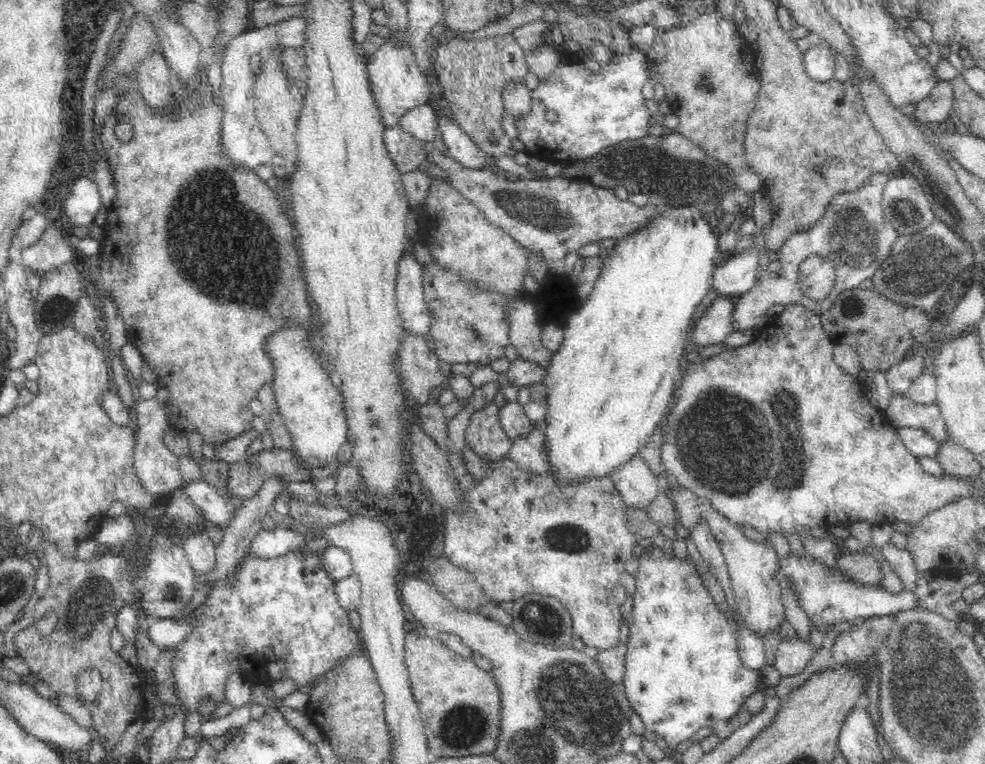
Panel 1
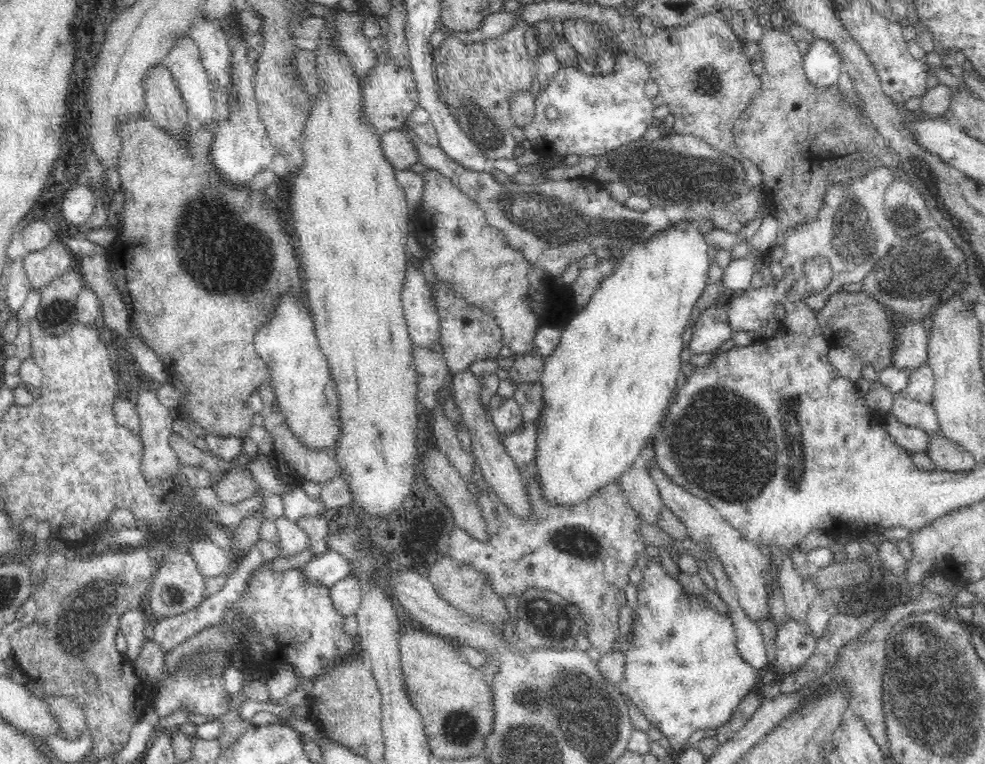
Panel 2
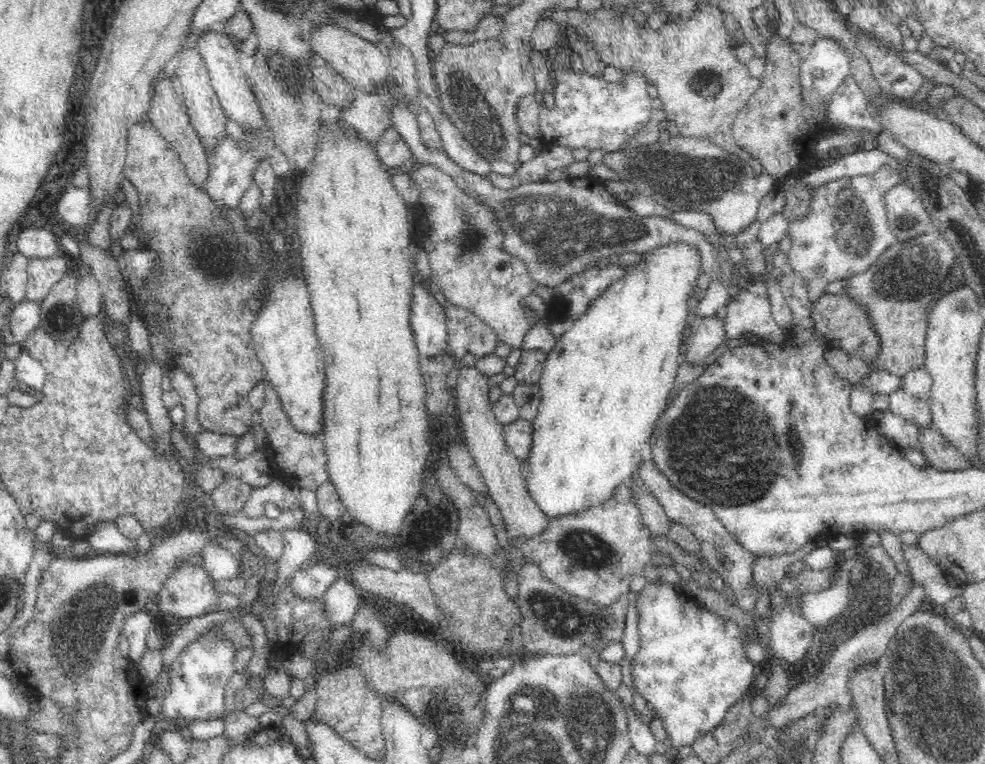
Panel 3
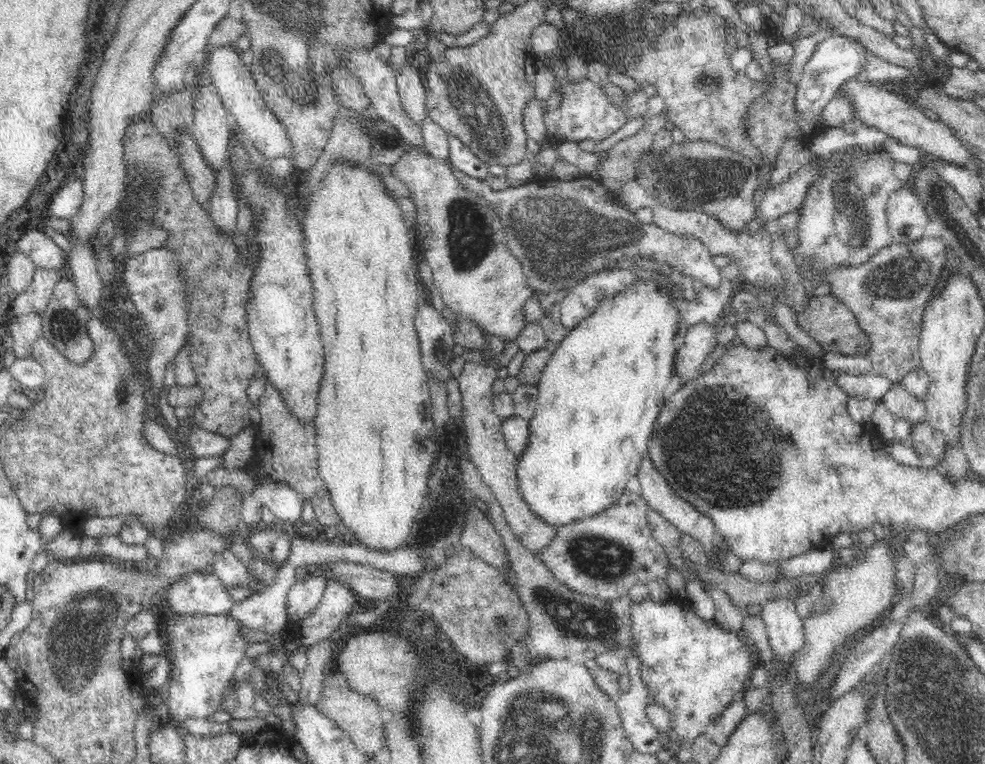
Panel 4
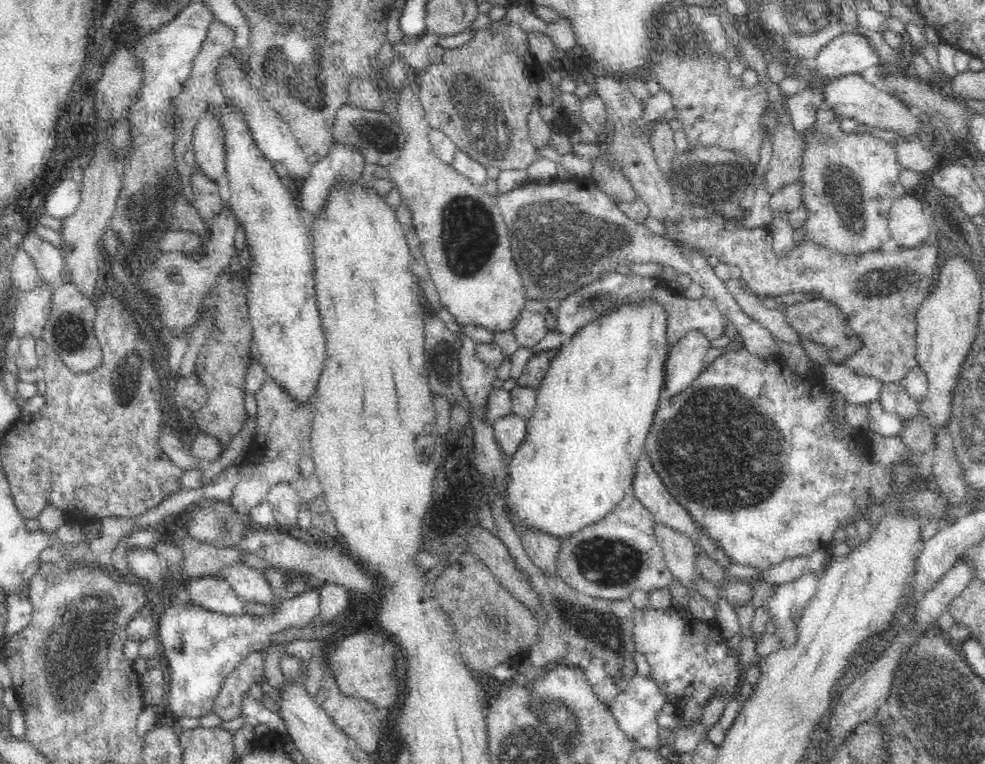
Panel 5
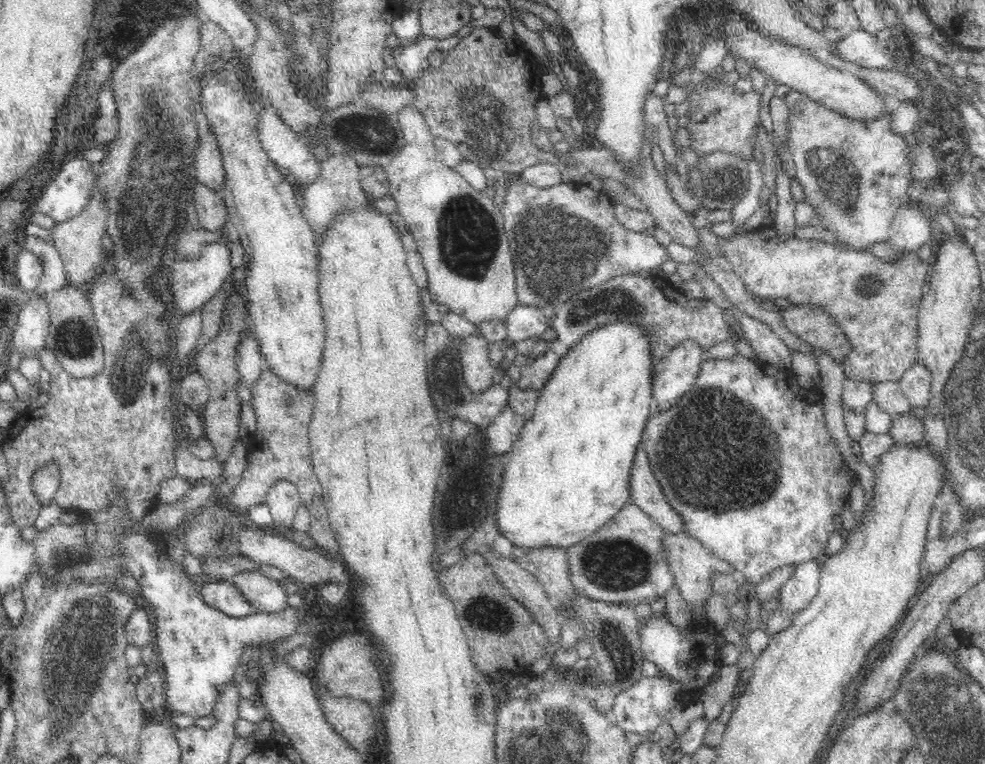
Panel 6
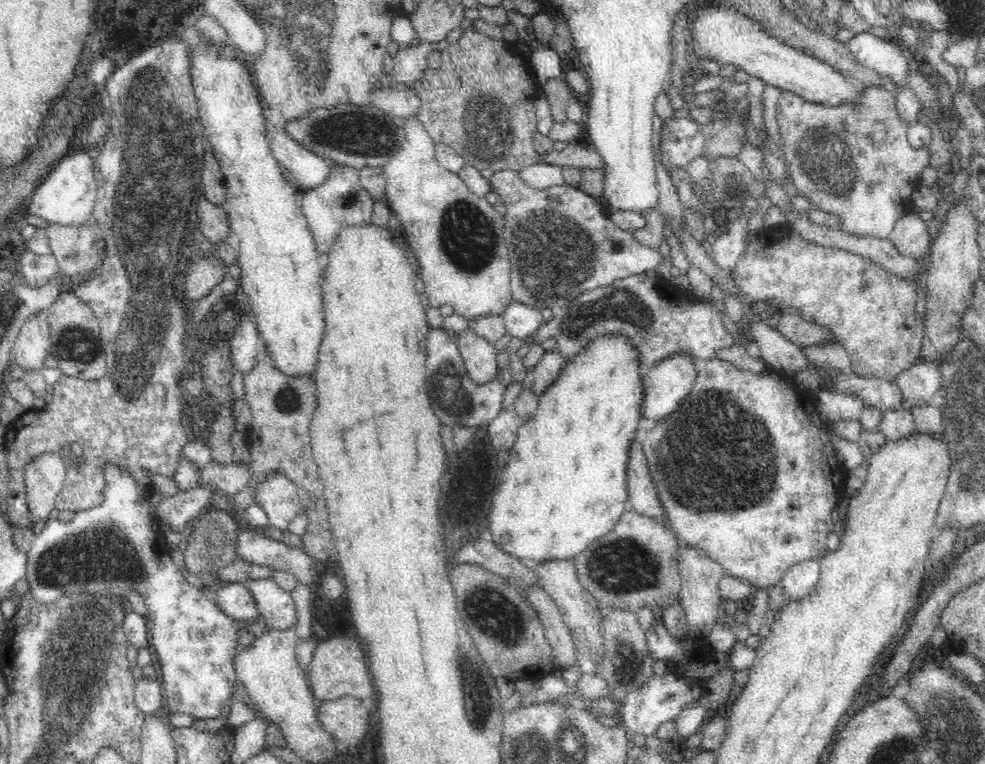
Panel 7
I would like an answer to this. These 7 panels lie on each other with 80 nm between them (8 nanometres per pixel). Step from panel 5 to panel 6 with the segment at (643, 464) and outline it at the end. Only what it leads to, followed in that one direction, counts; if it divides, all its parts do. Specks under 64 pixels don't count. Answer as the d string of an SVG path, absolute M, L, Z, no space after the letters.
M642 444L637 446L629 477L629 500L666 532L680 533L683 529L681 516L670 506L662 492Z

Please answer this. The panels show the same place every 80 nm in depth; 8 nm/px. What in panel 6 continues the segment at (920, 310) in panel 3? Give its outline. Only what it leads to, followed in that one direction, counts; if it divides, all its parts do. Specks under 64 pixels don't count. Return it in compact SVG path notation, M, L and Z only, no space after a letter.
M704 226L698 231L698 241L701 248L707 250L711 256L724 253L732 263L733 272L746 286L746 291L761 300L785 298L792 305L805 304L823 308L850 339L851 349L843 363L844 372L849 378L874 383L899 382L906 370L918 363L917 314L920 301L929 284L926 279L933 257L929 261L920 261L915 252L910 252L902 253L900 260L886 262L867 250L840 248L824 241L798 239L796 236L778 241L776 229L772 226L748 230L740 238L716 236L711 233L711 228Z

